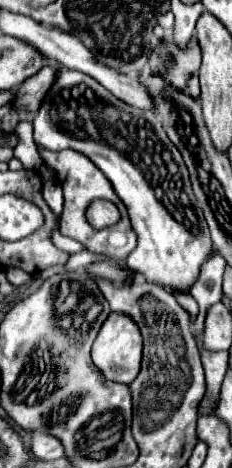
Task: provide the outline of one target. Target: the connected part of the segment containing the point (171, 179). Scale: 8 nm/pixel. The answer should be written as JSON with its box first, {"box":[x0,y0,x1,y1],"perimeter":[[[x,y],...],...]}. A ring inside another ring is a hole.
{"box":[34,68,214,292],"perimeter":[[[60,68],[52,88],[42,100],[40,112],[34,116],[34,142],[48,150],[76,150],[86,154],[110,180],[114,192],[124,202],[130,218],[130,226],[138,238],[136,248],[128,256],[128,268],[142,274],[146,282],[158,284],[168,292],[188,292],[190,286],[200,276],[200,266],[214,254],[214,244],[210,240],[208,224],[204,220],[202,208],[192,192],[192,184],[188,178],[188,168],[178,152],[178,148],[166,136],[162,122],[152,112],[138,112],[138,108],[130,108],[122,104],[116,96],[106,92],[102,84],[94,78]]]}

